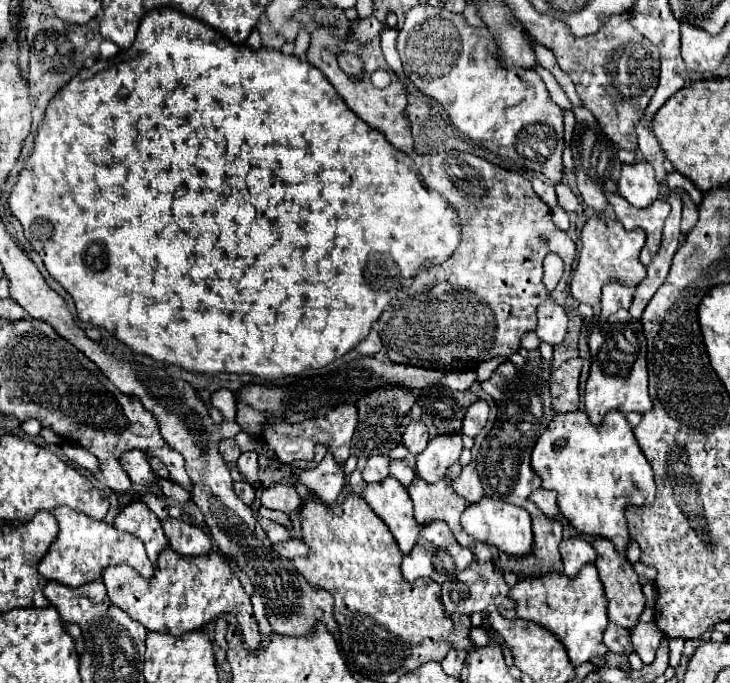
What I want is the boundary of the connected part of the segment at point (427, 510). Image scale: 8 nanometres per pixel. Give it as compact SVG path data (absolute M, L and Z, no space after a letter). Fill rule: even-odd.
M415 475L413 483L407 487L407 491L415 505L415 519L419 525L433 521L433 519L441 519L449 525L455 539L463 547L469 547L475 551L477 561L491 561L491 557L493 557L491 547L475 543L475 539L471 539L463 531L463 527L459 523L459 515L465 509L467 501L459 499L459 495L455 495L455 489L449 485L447 477L439 479L439 483L423 483L423 479L419 479Z

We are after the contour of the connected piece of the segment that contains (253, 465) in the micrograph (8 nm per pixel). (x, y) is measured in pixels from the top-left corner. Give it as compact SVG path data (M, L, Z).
M245 451L245 453L241 453L237 465L239 465L239 469L241 469L241 475L243 475L247 481L251 481L251 485L255 485L255 487L261 487L261 485L263 485L263 483L259 481L259 475L257 475L259 465L257 465L257 453L255 453L255 451Z

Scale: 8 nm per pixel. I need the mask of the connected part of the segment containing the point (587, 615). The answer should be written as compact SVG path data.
M593 563L583 567L575 579L567 579L565 573L555 575L555 571L551 571L551 575L539 575L539 579L517 579L517 583L509 589L509 597L517 601L517 617L535 621L561 639L575 667L591 661L591 657L607 653L603 643L603 633L609 623L607 599Z

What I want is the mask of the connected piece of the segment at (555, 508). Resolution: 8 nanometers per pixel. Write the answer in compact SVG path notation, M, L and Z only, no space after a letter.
M539 489L539 491L533 491L531 493L531 501L547 515L547 517L557 517L561 515L559 511L559 505L557 505L557 495L555 491L547 491L547 489Z

